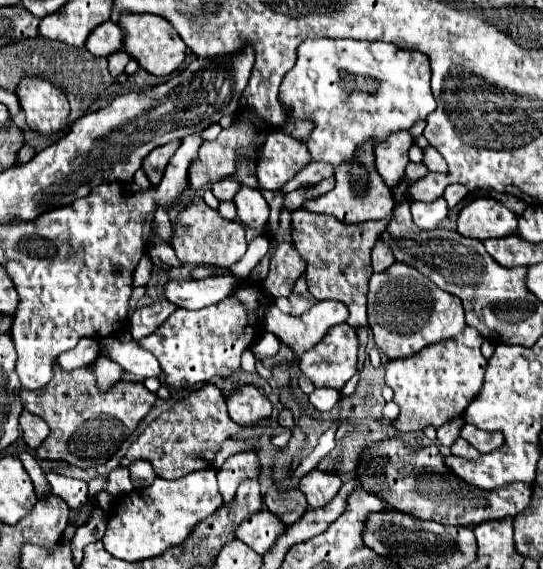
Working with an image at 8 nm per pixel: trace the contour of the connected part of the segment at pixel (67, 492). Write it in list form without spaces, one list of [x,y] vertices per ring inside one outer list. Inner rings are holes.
[[[46,472],[46,480],[48,480],[52,492],[56,496],[60,496],[72,512],[78,512],[80,508],[86,506],[86,494],[88,494],[86,482],[68,478],[68,476],[60,476],[56,472]]]

